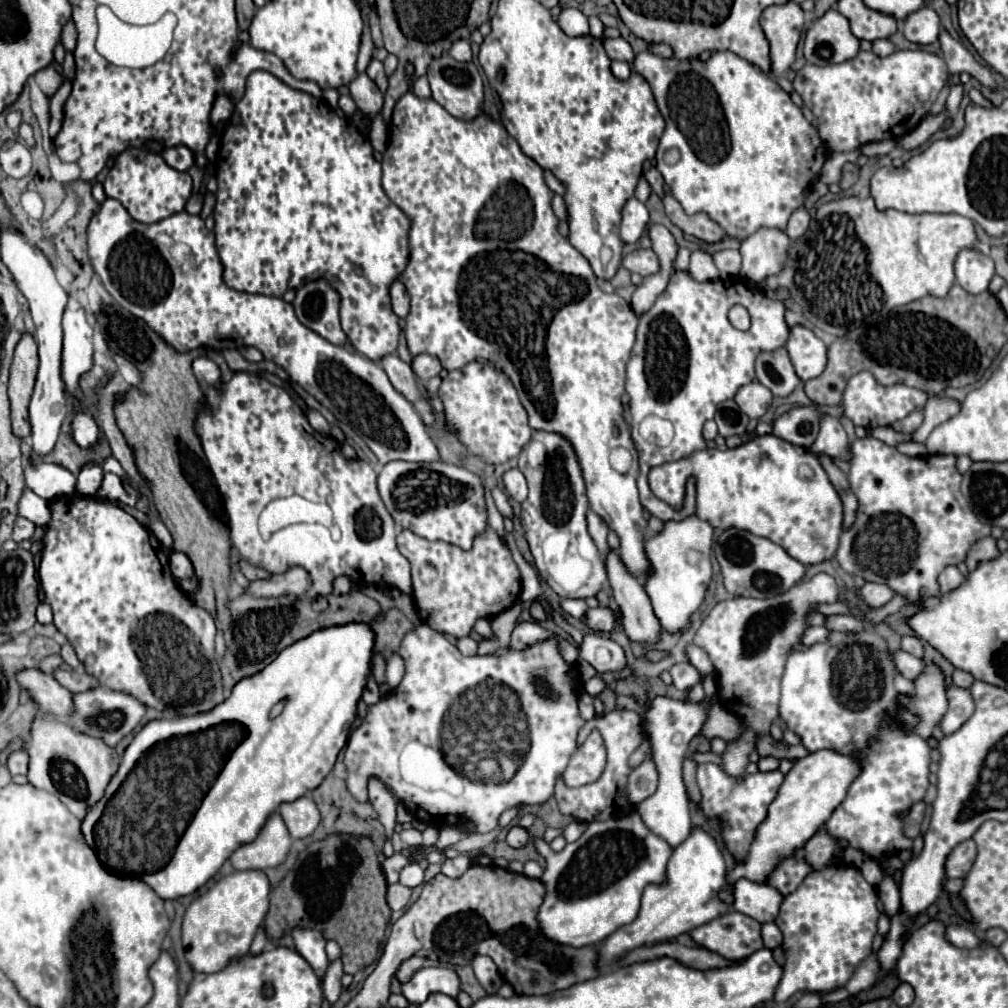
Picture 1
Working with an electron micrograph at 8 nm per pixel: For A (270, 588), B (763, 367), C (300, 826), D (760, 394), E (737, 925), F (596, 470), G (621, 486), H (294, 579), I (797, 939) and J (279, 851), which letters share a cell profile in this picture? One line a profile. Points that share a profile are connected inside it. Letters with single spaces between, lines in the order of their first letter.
A H
B
C
D
E
F G
I
J

